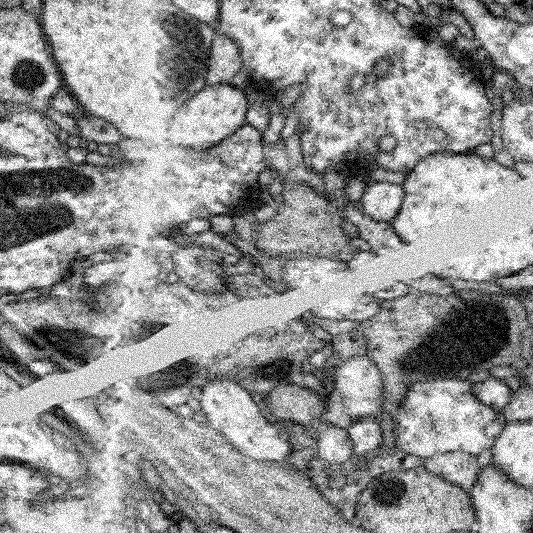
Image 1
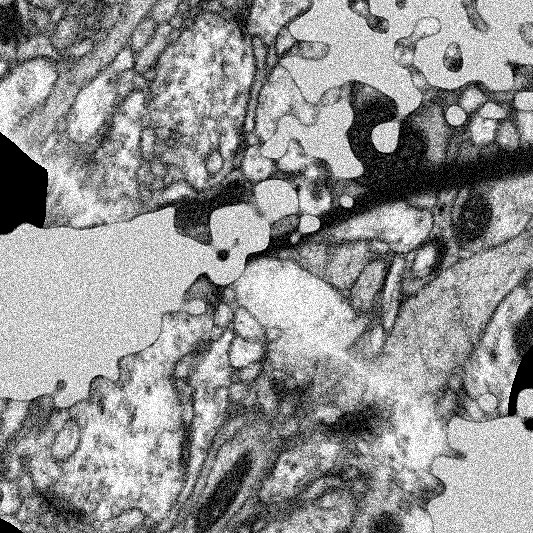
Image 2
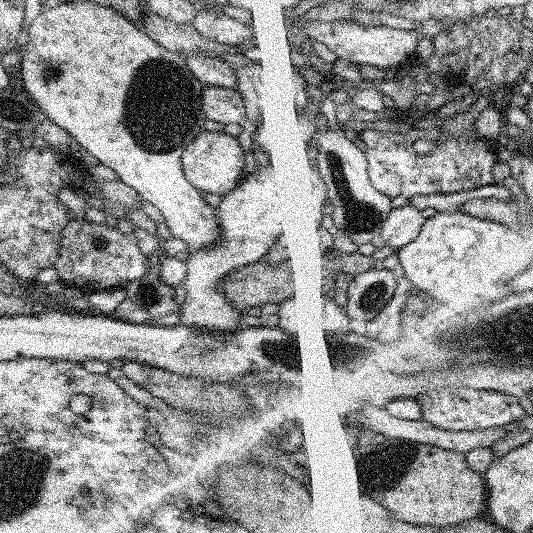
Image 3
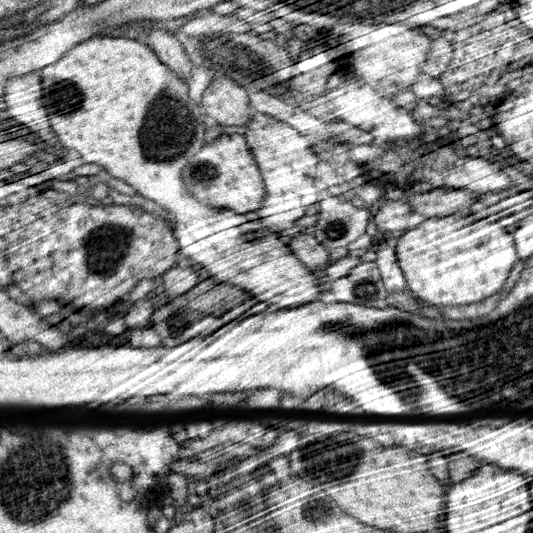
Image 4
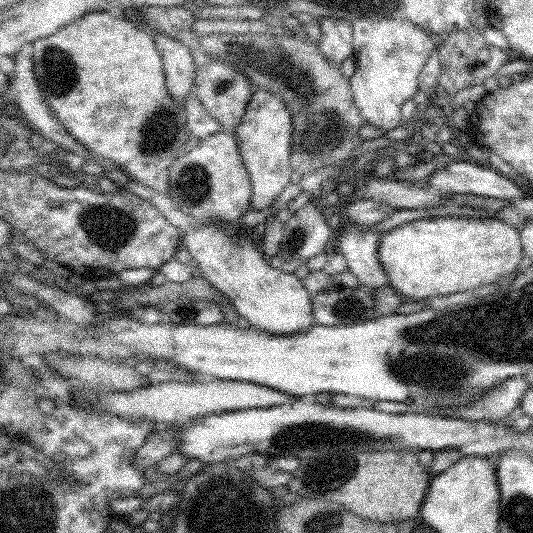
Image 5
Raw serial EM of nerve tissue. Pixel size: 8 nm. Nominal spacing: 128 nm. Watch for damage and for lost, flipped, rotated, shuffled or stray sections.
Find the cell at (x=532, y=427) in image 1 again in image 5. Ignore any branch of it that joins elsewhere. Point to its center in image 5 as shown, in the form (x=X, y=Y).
(x=464, y=503)

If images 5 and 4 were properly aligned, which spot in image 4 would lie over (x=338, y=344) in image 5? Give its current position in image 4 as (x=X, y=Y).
(x=349, y=324)

